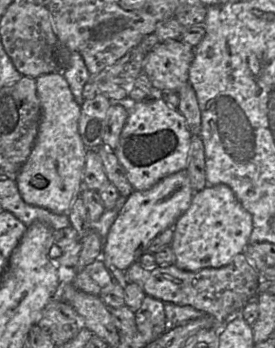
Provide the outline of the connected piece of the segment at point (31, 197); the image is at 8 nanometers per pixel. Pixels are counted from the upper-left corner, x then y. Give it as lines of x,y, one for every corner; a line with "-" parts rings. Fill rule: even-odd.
61,72
38,76
36,91
40,103
40,120
31,153
17,172
17,187
23,201
56,215
68,214
83,185
87,148
79,132
80,105
76,103

